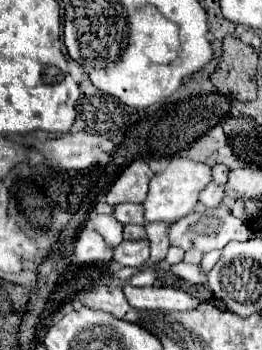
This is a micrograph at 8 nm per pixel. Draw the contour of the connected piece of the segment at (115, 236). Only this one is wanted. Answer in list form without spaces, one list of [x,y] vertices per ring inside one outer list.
[[[98,216],[94,224],[96,230],[104,236],[104,240],[110,242],[114,248],[122,242],[122,224],[114,216]]]

